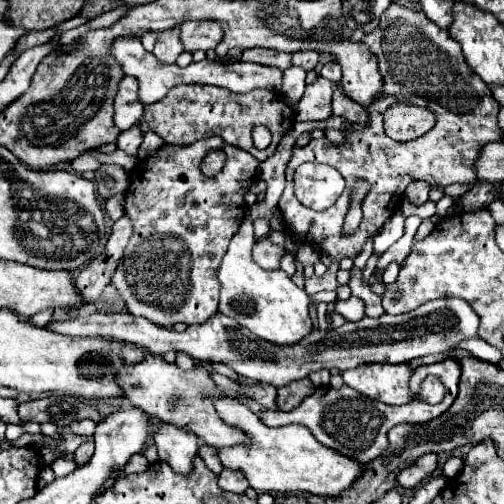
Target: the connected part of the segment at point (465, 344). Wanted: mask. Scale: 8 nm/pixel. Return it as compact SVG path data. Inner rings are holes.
M469 337L469 339L461 341L457 345L457 349L461 349L461 351L469 353L471 357L485 361L485 363L499 363L501 361L501 353L497 353L497 349L493 349L489 343L485 343L479 337Z

